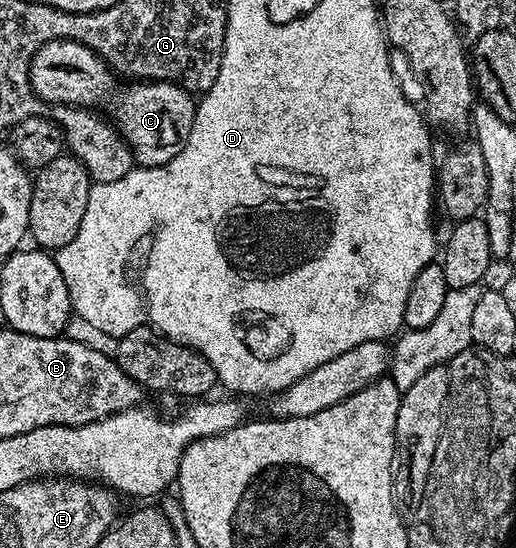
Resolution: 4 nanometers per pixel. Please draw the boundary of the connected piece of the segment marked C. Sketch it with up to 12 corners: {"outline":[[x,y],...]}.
{"outline":[[73,39],[28,66],[37,99],[99,109],[139,166],[190,137],[197,100],[177,83],[119,87],[107,59]]}

